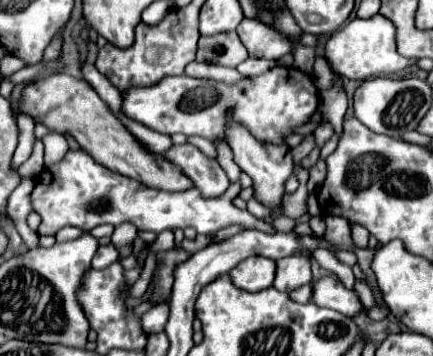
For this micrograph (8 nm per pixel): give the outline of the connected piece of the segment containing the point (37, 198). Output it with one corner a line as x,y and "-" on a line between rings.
68,150
66,156
52,164
52,166
44,166
44,170
36,176
38,182
34,184
32,192
30,192
30,202
32,202
32,210
42,218
40,222
40,228
38,228
38,234
56,234
60,228
64,226
76,226
84,232
100,226
100,224
112,224
112,226
118,226
118,224
124,224
124,222
132,222
138,230
150,230
150,232
164,232
164,230
186,230
186,228
194,228
198,234
210,234
210,232
216,232
218,230
218,222
216,218
232,218
234,212
238,212
234,208
234,204
228,204
236,198
236,194
241,191
241,185
230,184
230,188
226,190
224,196
220,198
202,198
200,190
192,188
192,190
186,190
186,192
164,192
164,190
154,190
154,188
148,188
132,178
126,178
122,174
116,174
108,168
104,168
102,164
94,162
92,156
84,150

